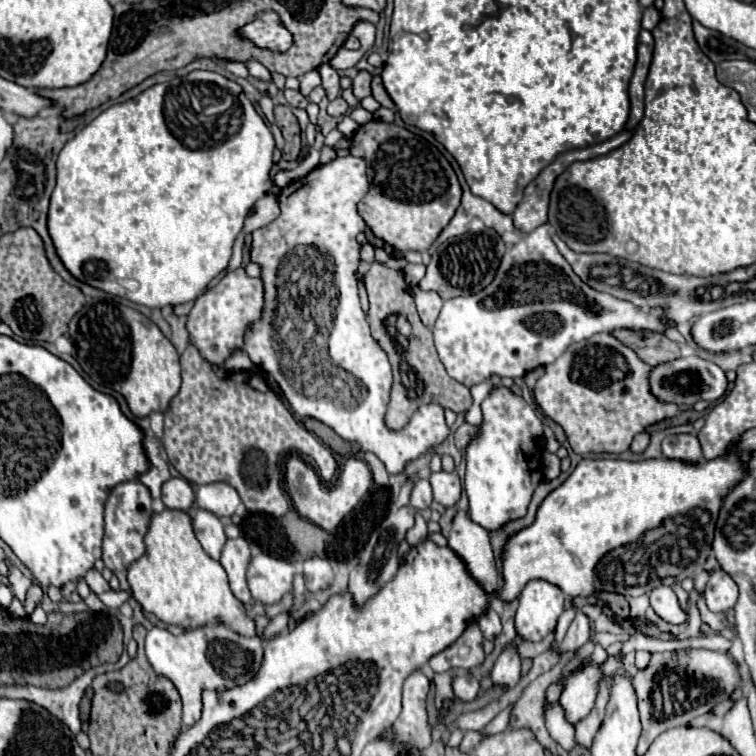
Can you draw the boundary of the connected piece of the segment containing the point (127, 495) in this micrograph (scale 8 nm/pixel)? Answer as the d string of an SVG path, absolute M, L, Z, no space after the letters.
M138 480L122 482L110 492L110 498L104 510L106 528L104 528L104 542L102 542L102 560L106 568L110 568L112 572L126 570L132 562L136 562L146 552L144 536L148 532L150 518L152 518L150 504L152 504L150 490Z

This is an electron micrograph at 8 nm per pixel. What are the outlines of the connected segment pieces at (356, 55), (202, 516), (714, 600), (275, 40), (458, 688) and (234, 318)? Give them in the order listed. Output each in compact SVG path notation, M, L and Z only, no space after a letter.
M340 48L338 54L330 60L330 64L336 70L344 70L344 68L352 68L356 66L356 62L362 58L362 50L348 50L348 48Z
M196 508L196 512L192 514L192 526L194 526L194 534L196 534L198 542L202 544L202 548L214 560L218 560L220 552L222 552L222 546L226 542L224 528L222 528L222 522L218 520L218 516L214 516L208 510Z
M714 570L710 572L710 580L704 590L704 600L712 612L732 610L738 600L738 586L726 572Z
M262 12L254 22L246 24L242 28L242 34L250 38L254 44L270 50L280 50L284 52L292 44L290 32L282 28L278 16L274 12Z
M460 672L454 678L454 696L462 702L472 702L480 694L480 682L474 674L470 672Z
M244 268L228 272L216 286L206 288L194 302L186 318L188 340L194 344L202 358L214 366L222 366L234 352L242 350L246 330L262 318L264 310L264 284L260 278L252 278Z

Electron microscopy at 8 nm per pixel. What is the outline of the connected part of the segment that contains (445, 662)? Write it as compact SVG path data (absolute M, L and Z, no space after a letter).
M474 620L468 622L462 636L446 650L438 652L428 660L430 668L434 672L446 672L450 668L466 668L472 670L484 662L484 650L482 650L484 636Z

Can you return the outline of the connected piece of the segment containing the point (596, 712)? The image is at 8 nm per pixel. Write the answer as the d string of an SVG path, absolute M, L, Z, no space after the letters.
M606 682L600 684L598 690L598 698L596 698L596 706L590 712L590 716L586 716L584 720L580 720L576 724L576 742L584 748L590 748L594 742L594 736L598 734L602 722L604 722L604 714L606 714L606 704L610 700L610 688Z

